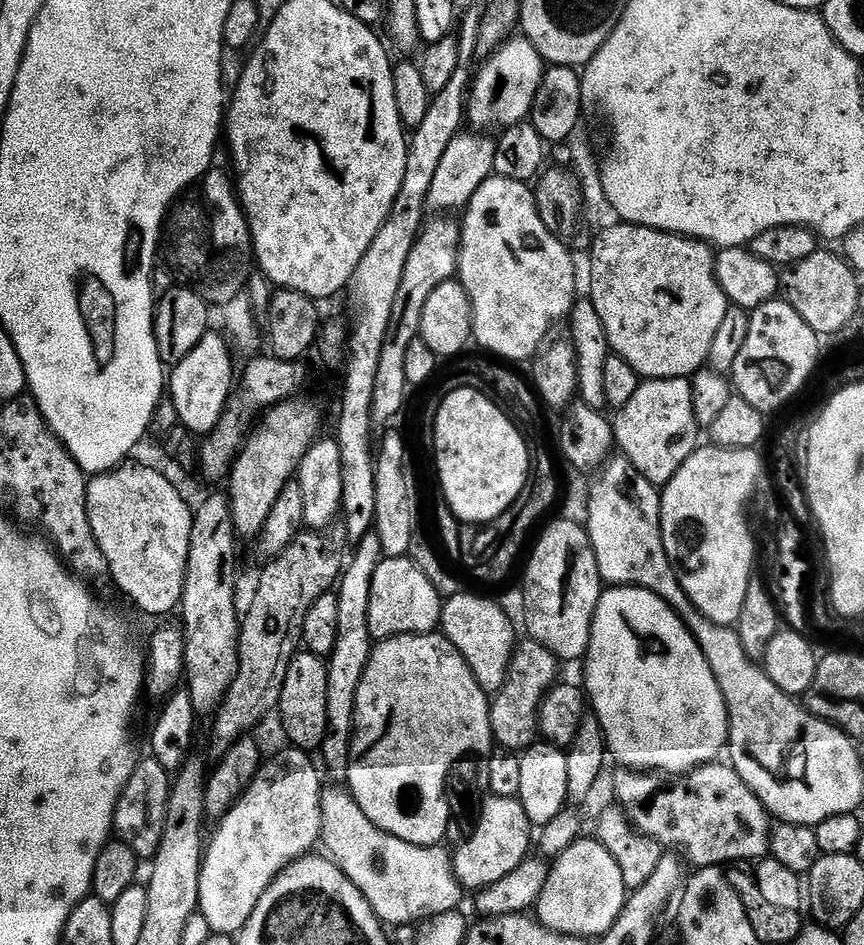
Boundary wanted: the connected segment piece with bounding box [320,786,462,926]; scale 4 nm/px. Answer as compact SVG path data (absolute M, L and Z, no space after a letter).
M340 786L332 787L336 788L325 787L320 793L323 847L328 847L327 855L358 886L385 925L416 924L461 907L462 885L456 879L453 857L449 853L447 856L443 847L414 846L386 834L362 814L362 806L358 806L351 792Z

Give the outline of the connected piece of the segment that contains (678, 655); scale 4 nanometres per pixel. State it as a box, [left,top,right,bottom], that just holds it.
[582,585,728,778]

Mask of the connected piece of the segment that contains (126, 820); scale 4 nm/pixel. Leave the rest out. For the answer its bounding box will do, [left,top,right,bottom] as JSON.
[115,758,172,861]

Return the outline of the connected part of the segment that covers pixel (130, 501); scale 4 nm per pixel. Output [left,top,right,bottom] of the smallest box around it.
[86,462,193,616]

